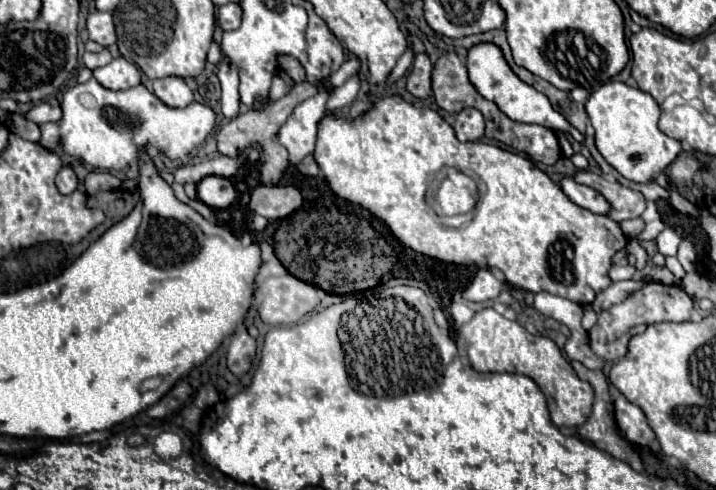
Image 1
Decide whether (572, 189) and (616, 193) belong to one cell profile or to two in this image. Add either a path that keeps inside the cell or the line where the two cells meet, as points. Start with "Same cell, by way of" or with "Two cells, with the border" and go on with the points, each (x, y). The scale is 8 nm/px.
Two cells, with the border (573, 178), (579, 184), (594, 188), (598, 193), (602, 194), (602, 197), (606, 198), (606, 201), (610, 202), (611, 209), (607, 212), (607, 215)

